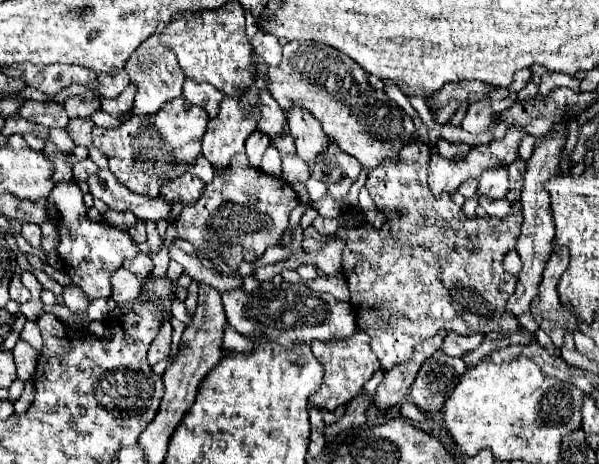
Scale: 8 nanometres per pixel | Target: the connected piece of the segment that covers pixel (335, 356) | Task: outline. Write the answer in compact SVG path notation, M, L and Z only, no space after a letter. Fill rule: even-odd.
M364 332L350 336L350 340L330 340L330 344L312 342L312 354L324 366L324 378L320 390L310 396L310 402L330 412L338 406L346 406L354 396L358 396L362 386L376 374L376 370L380 370L380 362L370 350L370 336Z

